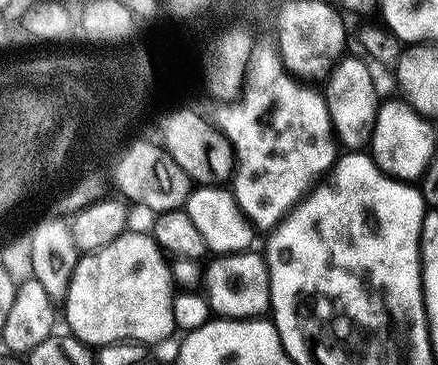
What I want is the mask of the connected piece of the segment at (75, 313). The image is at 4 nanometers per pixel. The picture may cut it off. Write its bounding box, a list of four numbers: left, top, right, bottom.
[65,232,177,348]

